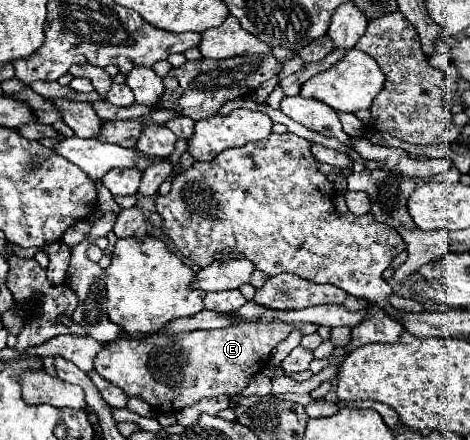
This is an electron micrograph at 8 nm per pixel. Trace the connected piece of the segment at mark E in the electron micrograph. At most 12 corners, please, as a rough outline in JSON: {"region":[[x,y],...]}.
{"region":[[242,323],[120,339],[94,369],[176,413],[238,395],[290,331]]}

